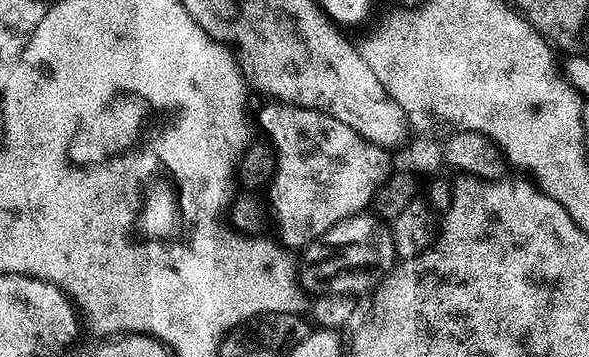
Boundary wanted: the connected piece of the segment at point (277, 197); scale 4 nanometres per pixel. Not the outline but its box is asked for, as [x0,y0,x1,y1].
[260,103,390,251]

